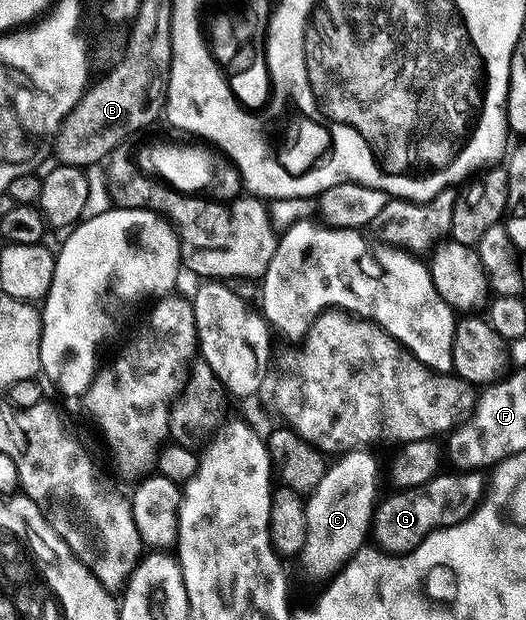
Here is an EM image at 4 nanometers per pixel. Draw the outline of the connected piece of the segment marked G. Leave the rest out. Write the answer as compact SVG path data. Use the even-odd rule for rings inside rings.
M443 471L437 477L433 477L428 483L416 486L415 489L398 489L391 497L383 496L374 511L374 523L372 526L373 540L378 540L390 555L406 553L409 549L415 549L419 543L437 529L447 529L458 525L461 521L468 519L477 511L478 505L487 495L488 481L478 471Z

